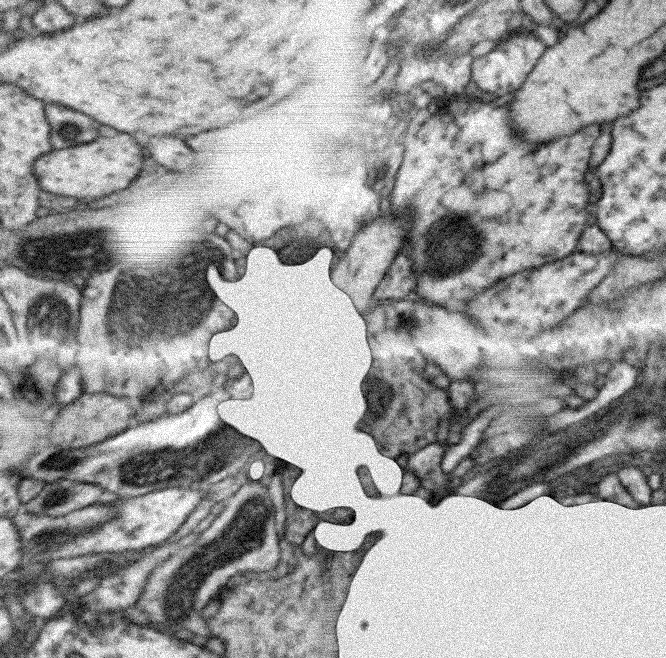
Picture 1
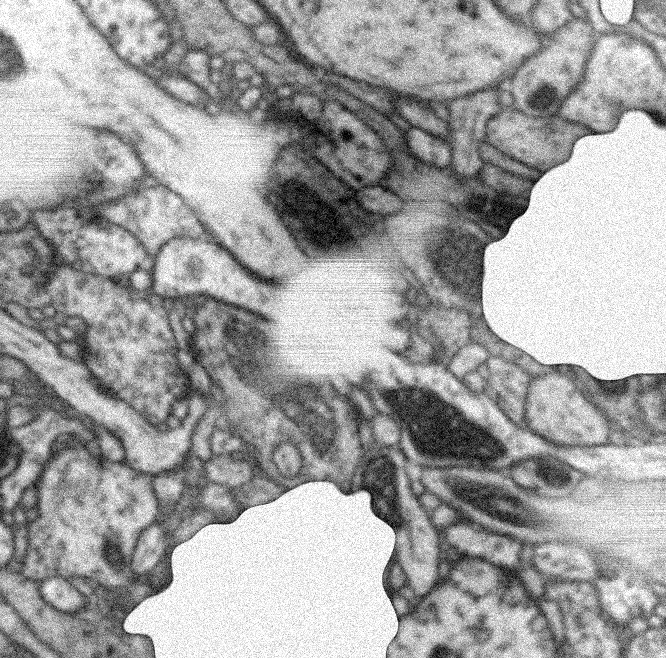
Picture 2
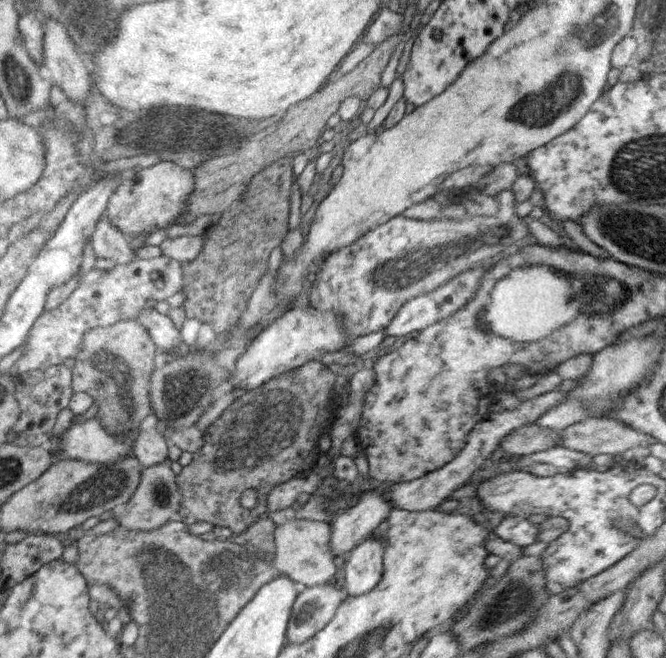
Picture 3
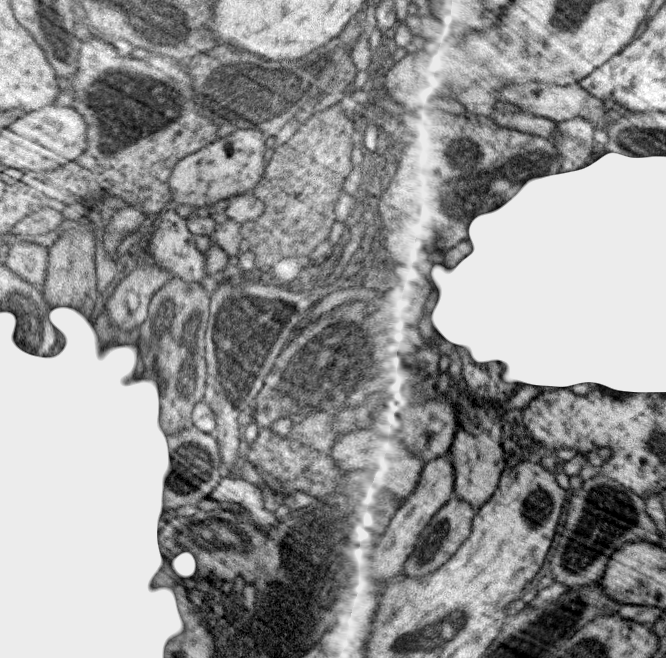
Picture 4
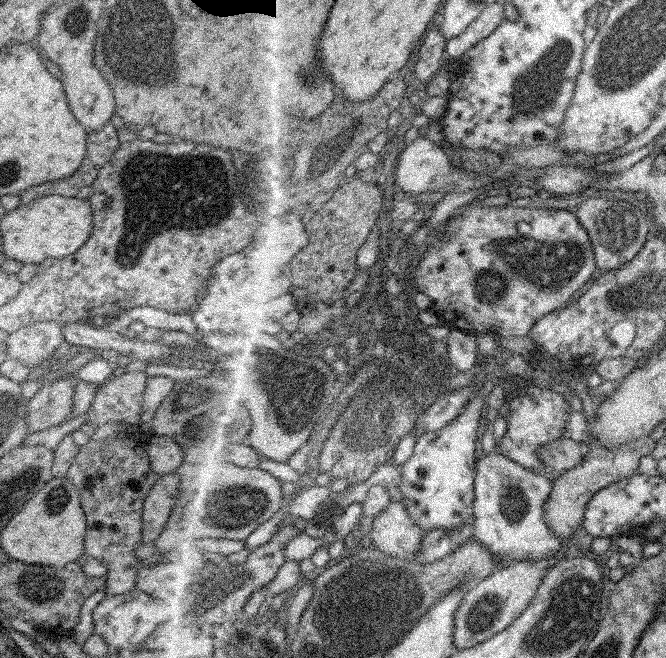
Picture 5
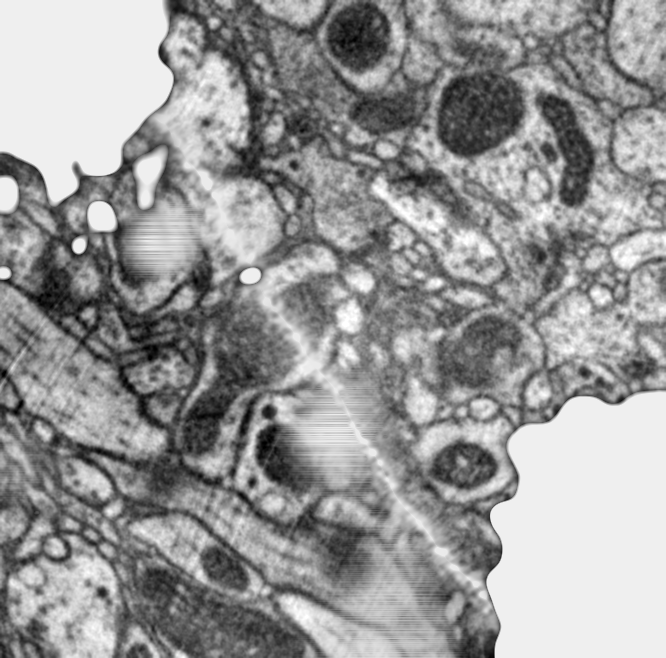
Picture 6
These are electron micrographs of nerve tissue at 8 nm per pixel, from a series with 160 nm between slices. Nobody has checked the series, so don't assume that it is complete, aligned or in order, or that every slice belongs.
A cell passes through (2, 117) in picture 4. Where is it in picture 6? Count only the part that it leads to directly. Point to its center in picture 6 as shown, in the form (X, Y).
(585, 48)

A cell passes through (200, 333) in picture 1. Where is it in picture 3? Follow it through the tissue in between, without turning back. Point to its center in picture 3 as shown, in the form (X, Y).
(104, 297)

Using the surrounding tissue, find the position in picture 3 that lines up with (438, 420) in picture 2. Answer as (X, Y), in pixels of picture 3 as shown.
(113, 439)

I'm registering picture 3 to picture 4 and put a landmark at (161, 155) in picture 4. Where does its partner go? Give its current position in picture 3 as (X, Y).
(92, 192)

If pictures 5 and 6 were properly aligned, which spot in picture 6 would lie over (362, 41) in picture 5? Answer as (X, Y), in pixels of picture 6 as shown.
(308, 1)

